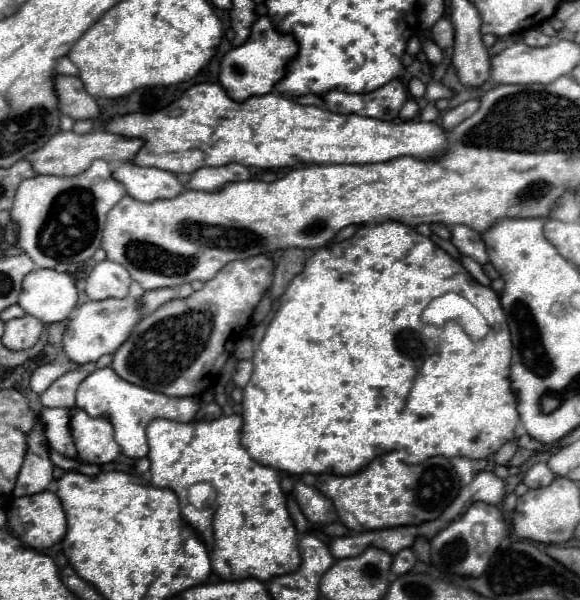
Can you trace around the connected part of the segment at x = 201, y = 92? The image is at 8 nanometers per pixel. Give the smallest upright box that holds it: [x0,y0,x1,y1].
[103,84,447,174]

